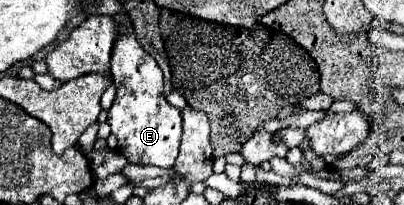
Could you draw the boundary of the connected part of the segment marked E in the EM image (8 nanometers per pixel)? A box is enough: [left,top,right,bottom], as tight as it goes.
[108,26,182,168]

